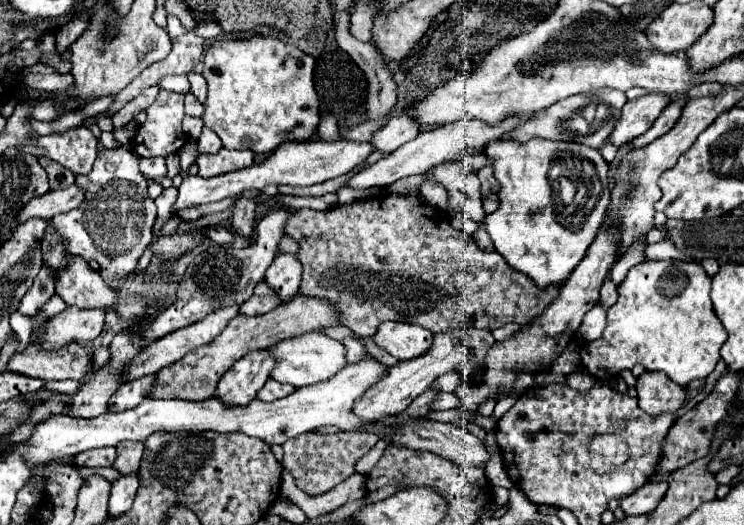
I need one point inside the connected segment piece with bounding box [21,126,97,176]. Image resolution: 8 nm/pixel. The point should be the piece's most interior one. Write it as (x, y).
(76, 150)

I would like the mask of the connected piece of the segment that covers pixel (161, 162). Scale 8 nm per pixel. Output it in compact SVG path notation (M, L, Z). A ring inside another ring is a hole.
M141 158L139 170L141 170L141 174L143 174L147 180L163 178L163 176L167 174L165 158Z

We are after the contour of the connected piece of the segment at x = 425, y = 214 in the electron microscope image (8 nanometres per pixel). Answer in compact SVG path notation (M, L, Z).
M385 194L381 198L339 204L327 212L291 210L285 234L299 242L295 254L303 266L299 292L341 306L341 326L363 338L371 338L377 326L387 320L419 324L433 334L453 326L477 326L479 330L495 330L509 323L523 326L557 298L557 286L537 288L531 278L509 268L501 254L479 250L473 238L453 228L443 216L447 216L443 210L427 206L415 194Z

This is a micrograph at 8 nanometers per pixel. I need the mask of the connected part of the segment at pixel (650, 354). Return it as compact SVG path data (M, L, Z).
M645 260L629 270L623 284L617 288L619 298L607 310L607 328L599 340L589 342L581 350L581 360L587 372L599 380L609 380L635 364L643 364L649 372L665 372L675 384L687 386L695 378L707 378L719 362L719 350L727 342L727 332L713 312L709 298L711 278L699 262L679 260Z

